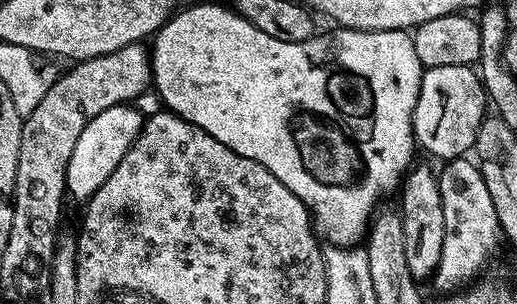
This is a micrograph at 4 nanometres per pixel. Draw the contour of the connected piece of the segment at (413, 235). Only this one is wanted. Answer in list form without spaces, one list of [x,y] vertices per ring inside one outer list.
[[[418,165],[401,182],[397,209],[403,218],[401,231],[405,231],[405,264],[409,266],[409,275],[413,275],[416,283],[423,283],[435,272],[435,264],[441,259],[441,247],[445,243],[445,211],[441,207],[436,170]]]

